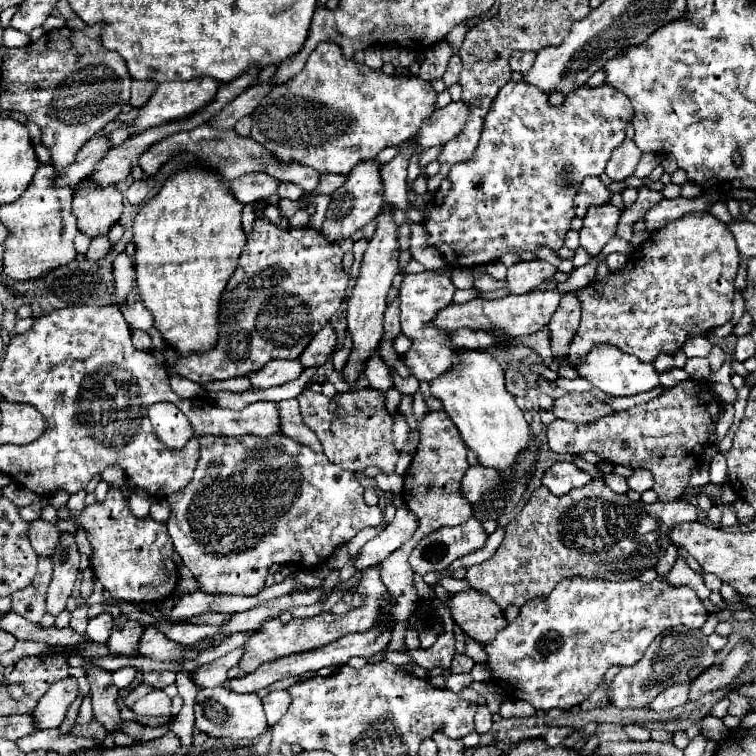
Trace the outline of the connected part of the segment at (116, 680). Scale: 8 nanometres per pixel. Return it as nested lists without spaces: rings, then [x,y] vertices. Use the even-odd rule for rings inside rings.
[[[121,668],[121,670],[113,672],[113,684],[115,684],[119,690],[129,688],[129,686],[133,684],[135,676],[137,676],[137,670],[135,670],[135,668]]]

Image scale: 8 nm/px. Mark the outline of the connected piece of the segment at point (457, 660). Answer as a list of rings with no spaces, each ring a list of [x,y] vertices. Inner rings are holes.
[[[455,654],[455,656],[453,656],[453,664],[451,664],[451,672],[453,672],[453,674],[471,672],[473,664],[475,664],[475,662],[473,662],[469,656],[465,656],[465,654]]]

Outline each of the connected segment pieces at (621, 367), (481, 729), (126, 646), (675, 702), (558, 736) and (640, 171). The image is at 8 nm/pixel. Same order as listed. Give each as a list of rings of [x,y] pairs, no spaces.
[[[613,346],[587,354],[577,366],[577,374],[581,378],[587,378],[595,388],[603,390],[609,396],[635,396],[639,392],[647,392],[659,386],[659,374],[653,364],[645,364],[631,354],[615,350]]]
[[[479,706],[477,708],[477,714],[475,714],[475,732],[477,734],[485,734],[491,730],[491,712],[487,710],[487,706]]]
[[[113,628],[113,632],[111,632],[111,638],[109,638],[109,650],[113,652],[113,654],[133,654],[133,646],[135,646],[135,642],[137,640],[133,640],[131,636],[127,636],[125,632],[121,632],[121,630],[115,630]]]
[[[673,684],[669,688],[665,688],[665,692],[661,692],[653,702],[651,702],[651,710],[655,712],[663,712],[663,710],[673,710],[681,704],[687,702],[687,694],[689,694],[689,684]]]
[[[549,728],[541,738],[543,738],[547,744],[559,746],[571,732],[573,732],[573,728]]]
[[[643,154],[641,160],[639,160],[639,164],[637,164],[637,168],[635,168],[635,176],[641,178],[641,180],[647,178],[649,172],[651,172],[655,166],[661,164],[661,160],[663,160],[663,156],[657,156],[657,154]]]

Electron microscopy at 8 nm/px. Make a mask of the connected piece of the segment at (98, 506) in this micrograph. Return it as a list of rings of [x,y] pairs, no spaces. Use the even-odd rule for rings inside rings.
[[[109,488],[105,502],[95,502],[87,506],[83,512],[73,514],[67,506],[59,510],[61,520],[73,520],[77,528],[87,532],[87,540],[93,548],[91,568],[99,582],[113,598],[121,598],[127,602],[155,602],[171,596],[177,586],[179,574],[173,564],[173,544],[169,540],[167,528],[161,522],[153,522],[151,518],[139,520],[127,508],[127,500],[117,488]]]

